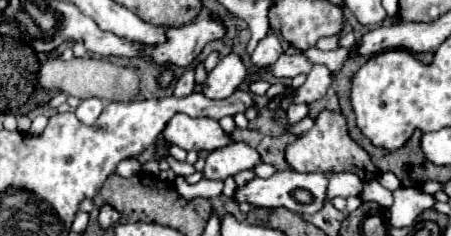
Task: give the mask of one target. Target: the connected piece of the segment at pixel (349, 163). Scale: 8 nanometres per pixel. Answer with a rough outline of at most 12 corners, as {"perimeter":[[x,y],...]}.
{"perimeter":[[320,111],[314,127],[286,145],[294,171],[380,175],[348,135],[346,117]]}

